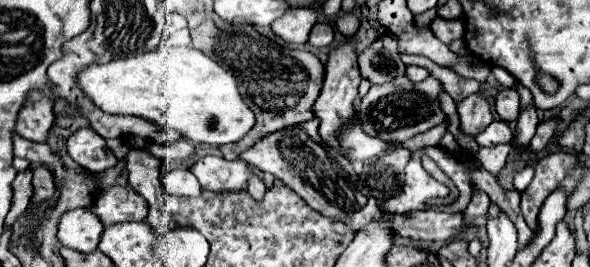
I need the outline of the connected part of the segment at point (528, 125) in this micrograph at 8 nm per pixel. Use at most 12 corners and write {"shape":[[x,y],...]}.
{"shape":[[536,106],[524,108],[516,120],[516,144],[528,146],[536,126]]}

